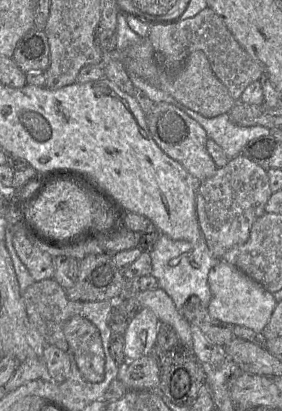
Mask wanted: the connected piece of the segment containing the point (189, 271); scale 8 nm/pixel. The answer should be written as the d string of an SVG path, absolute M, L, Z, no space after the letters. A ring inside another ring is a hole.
M161 234L149 254L152 260L151 275L157 279L158 287L169 295L179 311L192 296L198 297L201 305L207 308L211 300L208 275L219 260L210 252L204 237L197 242L189 242L173 240Z

